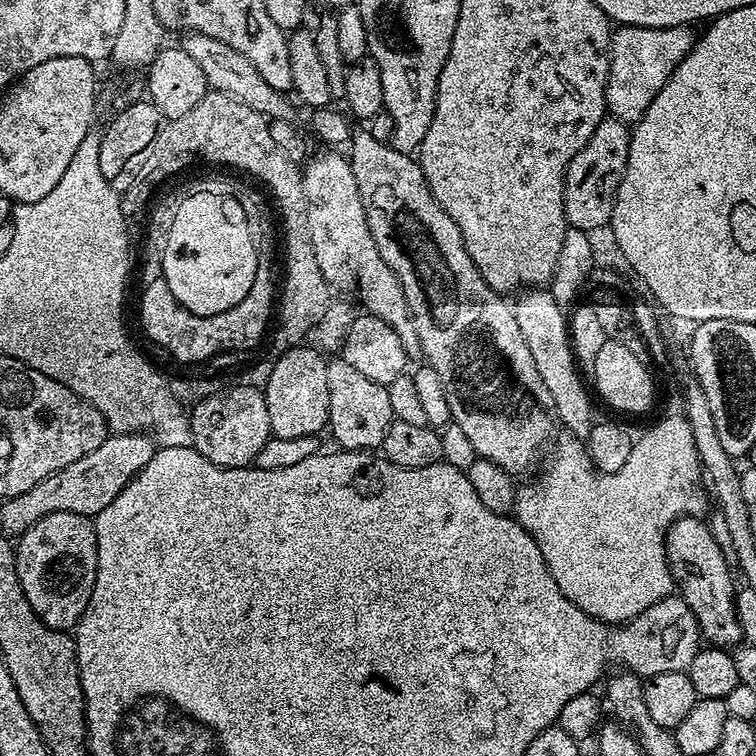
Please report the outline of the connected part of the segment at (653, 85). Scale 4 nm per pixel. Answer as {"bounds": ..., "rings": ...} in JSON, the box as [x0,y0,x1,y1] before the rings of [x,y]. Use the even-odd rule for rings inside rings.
{"bounds":[607,24,694,122],"rings":[[[625,24],[610,36],[608,57],[607,111],[617,120],[639,122],[654,98],[666,86],[672,72],[686,58],[694,43],[693,29],[688,26],[673,28],[643,28]],[[617,31],[617,32],[616,32]]]}

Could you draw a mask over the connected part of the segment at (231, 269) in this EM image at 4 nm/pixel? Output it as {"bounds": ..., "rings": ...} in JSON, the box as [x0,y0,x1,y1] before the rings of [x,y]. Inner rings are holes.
{"bounds":[161,194,256,316],"rings":[[[188,194],[174,214],[161,262],[162,279],[186,310],[209,316],[238,306],[250,294],[256,273],[256,248],[240,203],[222,194]]]}

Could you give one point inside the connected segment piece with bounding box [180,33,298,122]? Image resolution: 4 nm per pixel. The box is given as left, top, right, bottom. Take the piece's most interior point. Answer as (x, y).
(226, 70)

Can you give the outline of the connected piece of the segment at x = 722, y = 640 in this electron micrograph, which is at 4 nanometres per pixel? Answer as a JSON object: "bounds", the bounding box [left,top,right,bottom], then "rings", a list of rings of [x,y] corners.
{"bounds":[664,516,741,650],"rings":[[[682,516],[672,523],[668,537],[664,539],[664,549],[668,555],[668,568],[678,589],[681,600],[690,606],[701,637],[709,645],[732,650],[741,643],[740,623],[736,613],[737,585],[732,585],[730,561],[718,550],[714,534],[703,519]]]}

